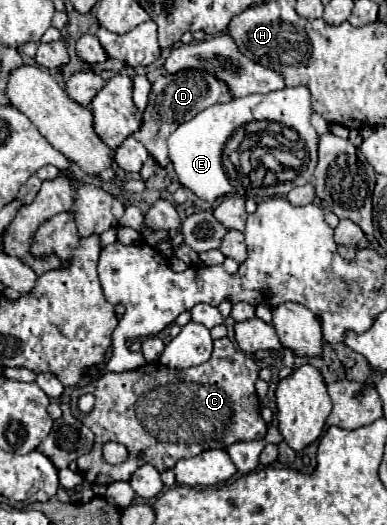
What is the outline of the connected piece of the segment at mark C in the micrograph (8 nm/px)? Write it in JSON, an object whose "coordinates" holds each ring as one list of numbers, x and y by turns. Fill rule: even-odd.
{"coordinates":[[228,337,216,339,216,347,214,353,210,357,210,361,198,365,198,367,190,367,190,369,170,369,164,367,162,363,146,363,144,367,138,367,134,371,124,371,124,373,106,373,100,379,88,383,86,387,78,387,70,393,70,411,74,413,74,417,78,417,78,421,82,421,86,427,92,429,92,433,96,435,94,439,94,449,82,457,78,457,78,471,82,473,82,477,88,483,102,483,102,485,110,485,114,481,130,481,132,473,144,465,150,463,154,465,160,473,174,469,176,461,184,459,184,457,194,457,196,453,200,453,206,445,212,445,216,441,218,449,226,449,238,441,254,441,254,439,262,439,266,435,266,423,260,415,260,403,258,403,258,395,256,395,256,381,258,381,258,371,260,367,256,365,254,359,246,357,246,353,242,353],[82,393,92,393,96,397,96,405,92,409,90,415,82,415,76,407,76,401],[170,421,174,425,178,425,178,431,170,431,164,425,170,425],[182,425,186,425,186,429,190,431,188,437,182,437],[114,441,120,443,128,449,128,459,120,465,110,465,102,459,102,445]]}

